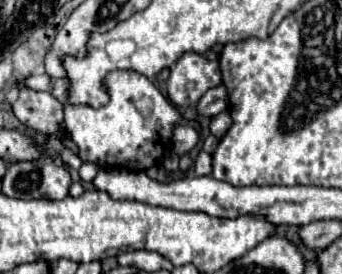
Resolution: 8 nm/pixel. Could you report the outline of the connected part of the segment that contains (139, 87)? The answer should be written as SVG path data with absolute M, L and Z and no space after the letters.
M113 71L107 75L105 87L111 99L99 109L87 105L65 105L67 135L77 145L83 161L95 165L127 165L129 169L147 171L163 157L177 125L191 125L197 131L201 129L197 121L183 119L145 75Z

